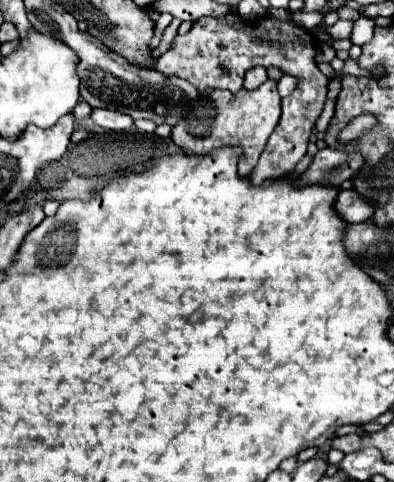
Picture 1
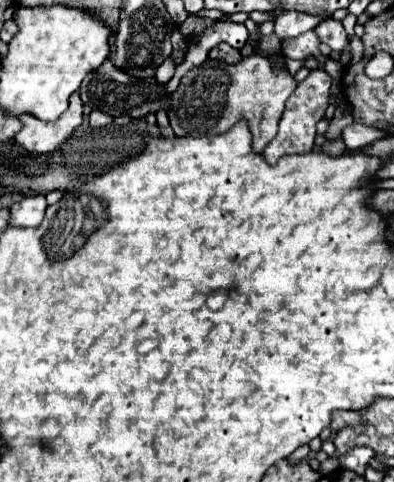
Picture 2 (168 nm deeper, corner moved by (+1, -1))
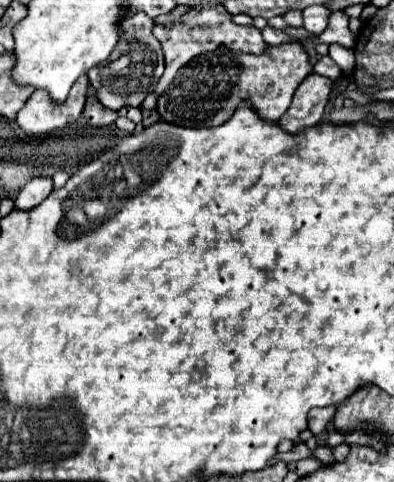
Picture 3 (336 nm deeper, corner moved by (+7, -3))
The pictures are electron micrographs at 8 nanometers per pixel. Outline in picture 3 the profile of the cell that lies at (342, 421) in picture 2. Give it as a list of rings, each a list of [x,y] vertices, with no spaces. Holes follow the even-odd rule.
[[[313,408],[313,410],[309,410],[307,430],[309,430],[313,436],[319,436],[319,434],[325,430],[325,426],[331,422],[335,410],[337,410],[337,408]]]

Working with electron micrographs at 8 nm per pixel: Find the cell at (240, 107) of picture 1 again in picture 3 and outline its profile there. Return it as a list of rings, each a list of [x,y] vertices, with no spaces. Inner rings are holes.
[[[299,40],[269,46],[265,54],[259,56],[217,48],[213,52],[195,56],[177,72],[165,94],[157,98],[157,111],[162,120],[171,124],[212,128],[225,123],[237,106],[247,100],[259,112],[259,116],[277,122],[287,112],[297,86],[311,72],[313,64],[309,62],[309,54]]]

